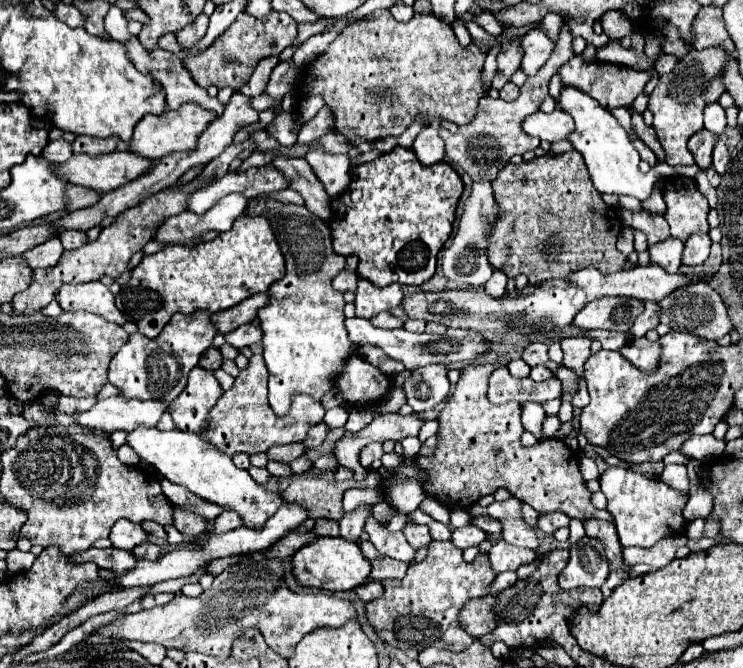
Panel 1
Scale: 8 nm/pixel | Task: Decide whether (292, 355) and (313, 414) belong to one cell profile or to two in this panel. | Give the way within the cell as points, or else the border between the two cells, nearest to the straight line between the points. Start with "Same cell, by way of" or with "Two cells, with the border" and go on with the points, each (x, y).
Two cells, with the border (262, 355), (269, 373), (268, 403), (277, 416), (287, 416), (287, 414), (290, 414), (296, 395), (307, 395), (313, 398), (313, 400), (321, 402)

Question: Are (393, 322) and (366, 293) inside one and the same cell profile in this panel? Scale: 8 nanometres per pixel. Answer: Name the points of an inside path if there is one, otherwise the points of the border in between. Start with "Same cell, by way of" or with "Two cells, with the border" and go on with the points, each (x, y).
Two cells, with the border (371, 321), (375, 316), (377, 316), (377, 314), (380, 314), (384, 311), (391, 311)

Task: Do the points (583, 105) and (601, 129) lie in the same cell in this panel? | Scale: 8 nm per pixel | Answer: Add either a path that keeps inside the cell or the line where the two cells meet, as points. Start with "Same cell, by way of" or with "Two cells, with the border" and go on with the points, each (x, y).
Same cell, by way of (595, 115)

